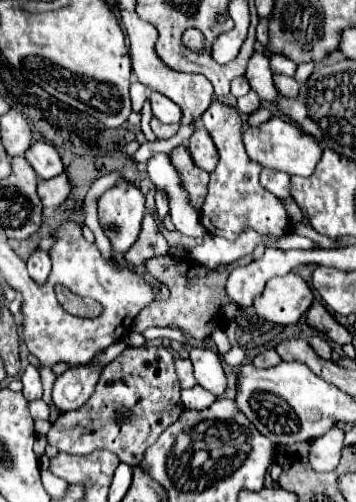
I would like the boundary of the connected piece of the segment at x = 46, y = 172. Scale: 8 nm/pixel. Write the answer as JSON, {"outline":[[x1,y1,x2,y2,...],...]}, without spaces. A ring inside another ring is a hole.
{"outline":[[43,140,29,146,29,150,25,152,25,160,31,164,31,168,37,172,37,176,45,178,45,180,63,172,63,164,61,164,57,150]]}

